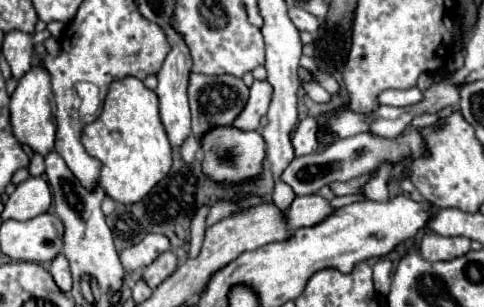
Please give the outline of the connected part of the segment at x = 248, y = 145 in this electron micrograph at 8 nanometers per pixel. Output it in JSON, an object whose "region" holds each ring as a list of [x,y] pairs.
{"region":[[[234,125],[226,127],[214,127],[212,131],[204,133],[200,139],[204,159],[202,159],[202,171],[208,177],[214,177],[216,183],[230,183],[230,185],[242,185],[246,181],[256,181],[262,177],[264,157],[266,157],[266,143],[264,137],[258,131],[240,131]]]}

